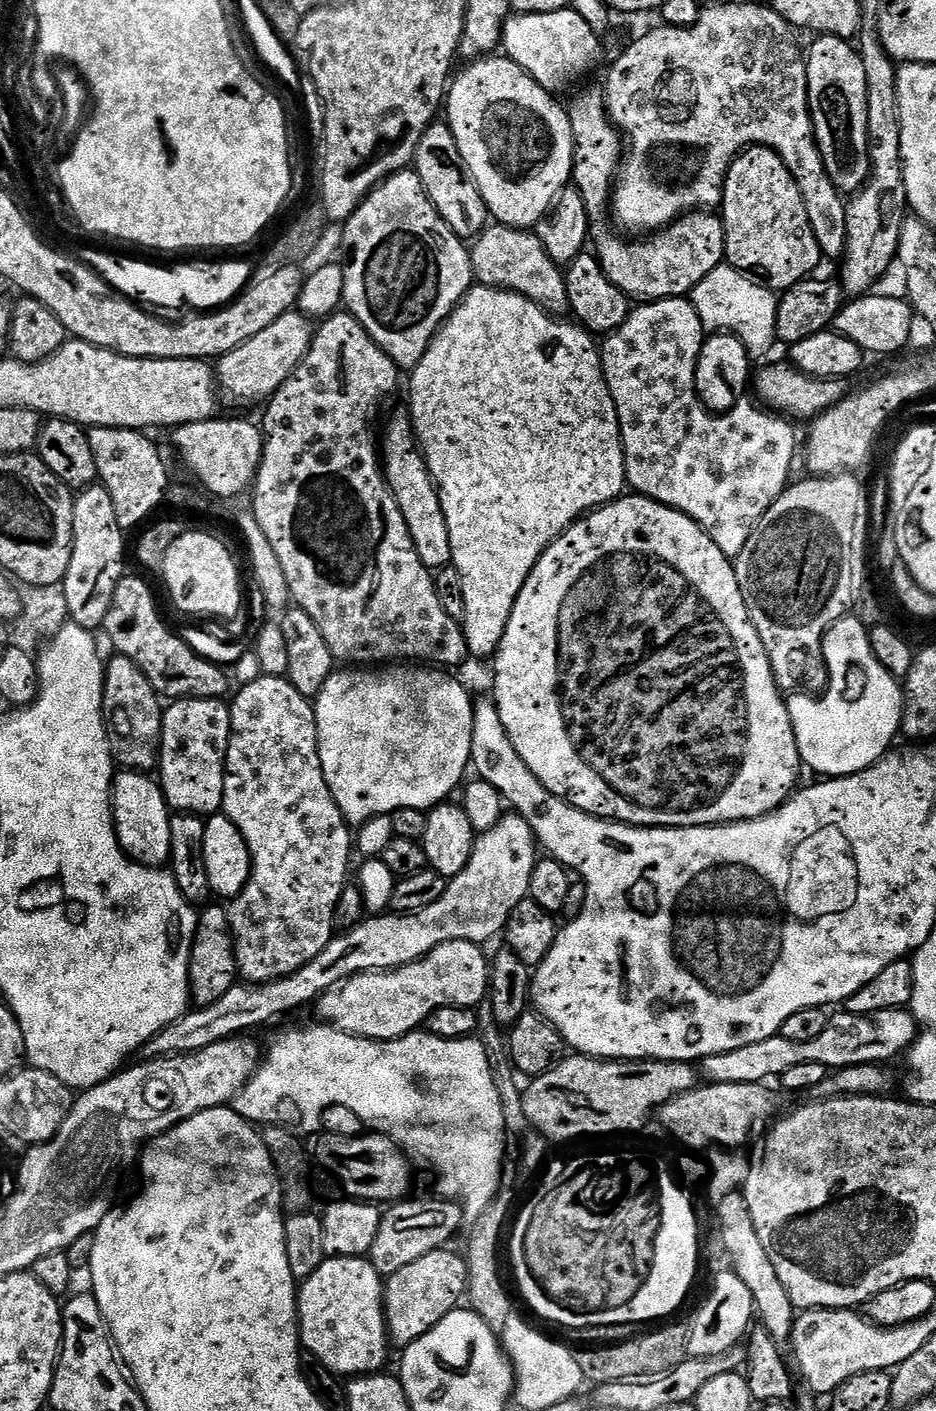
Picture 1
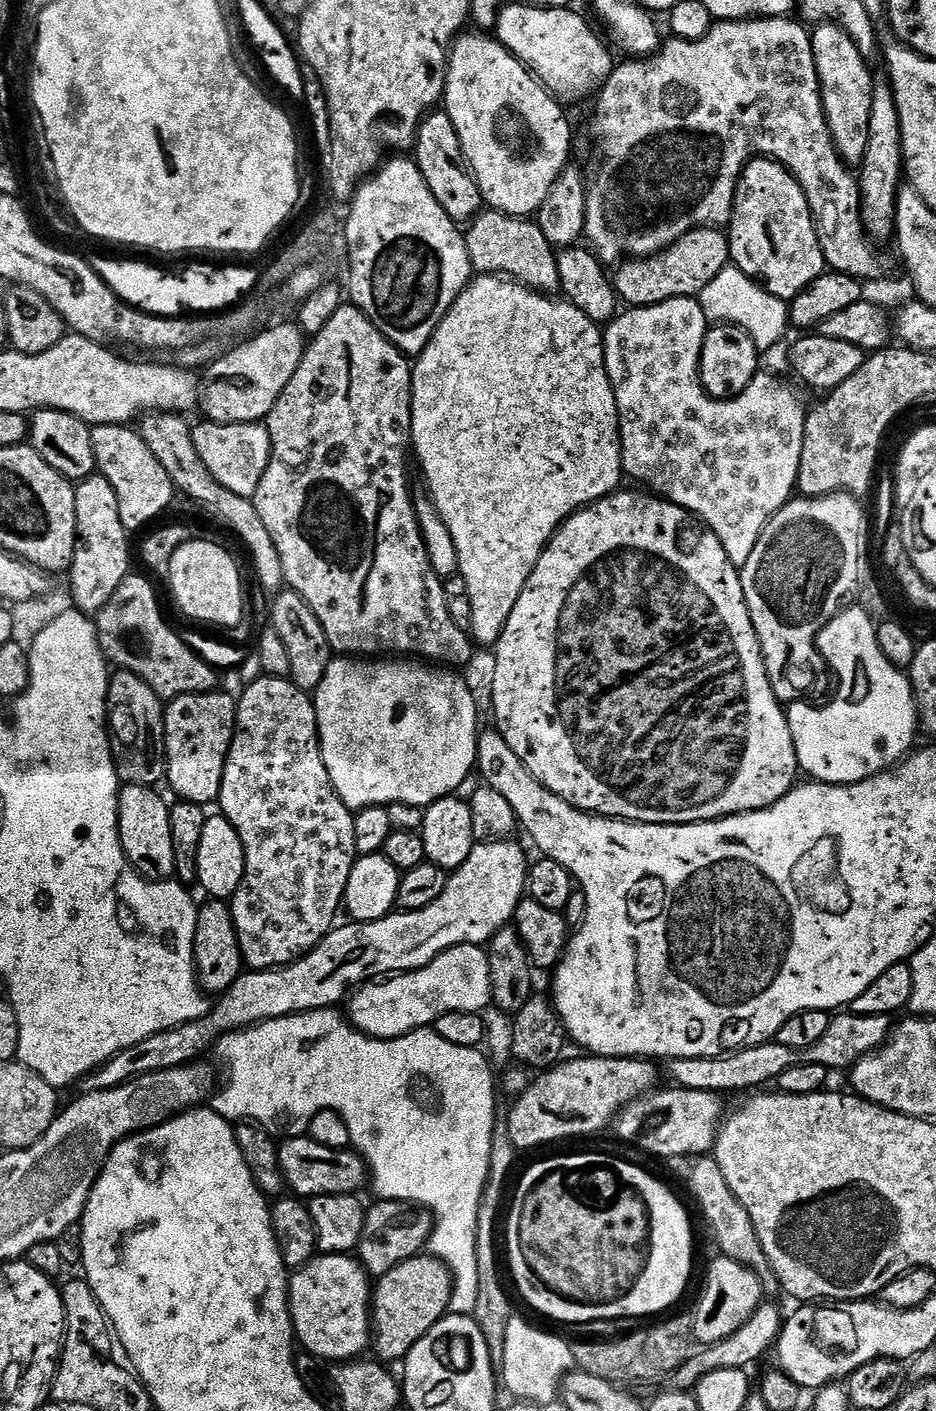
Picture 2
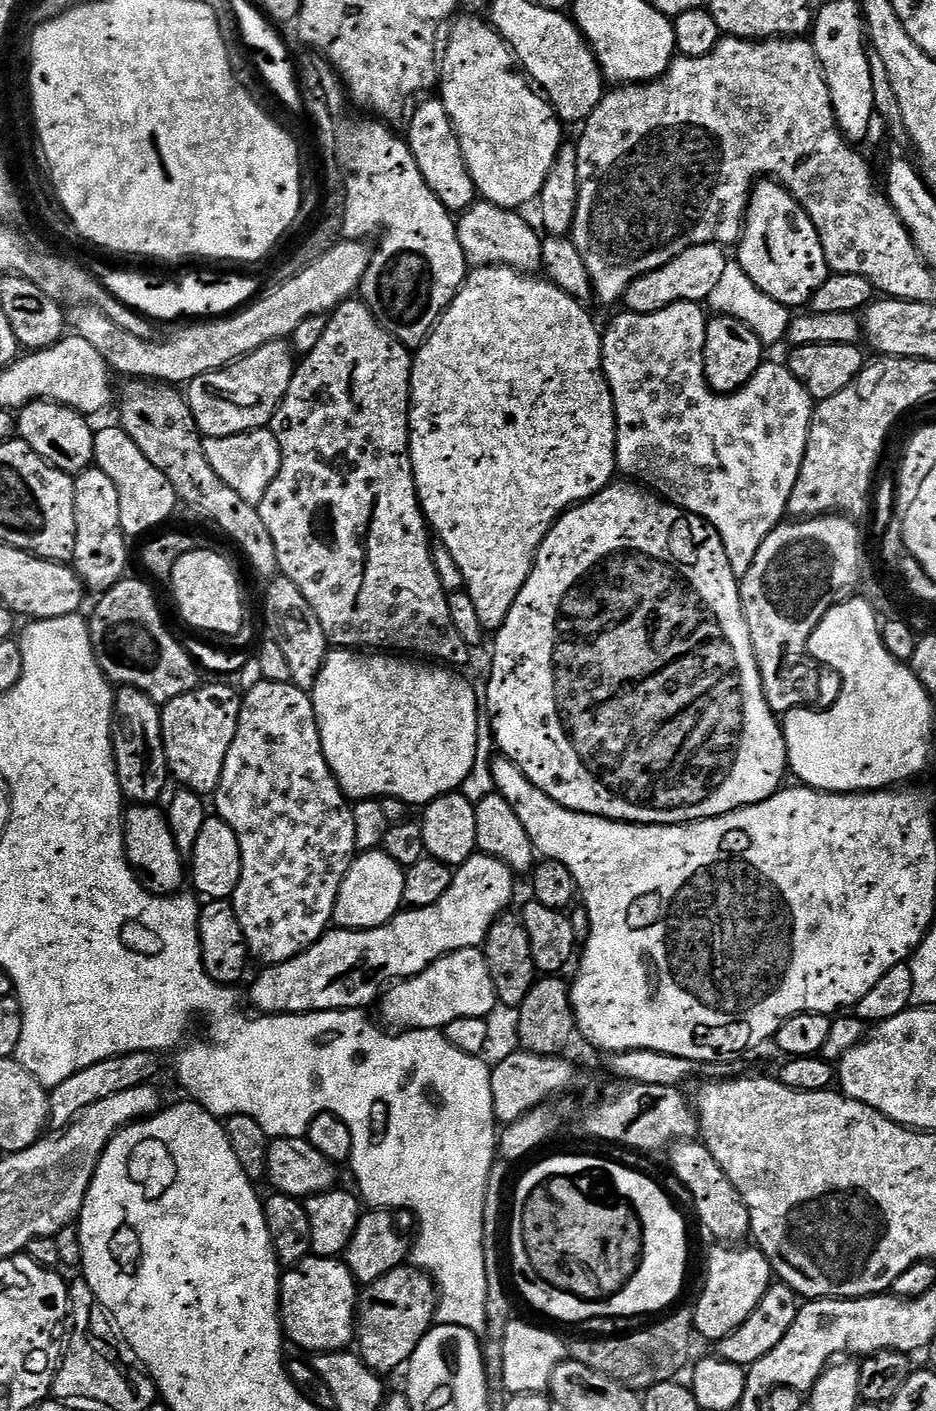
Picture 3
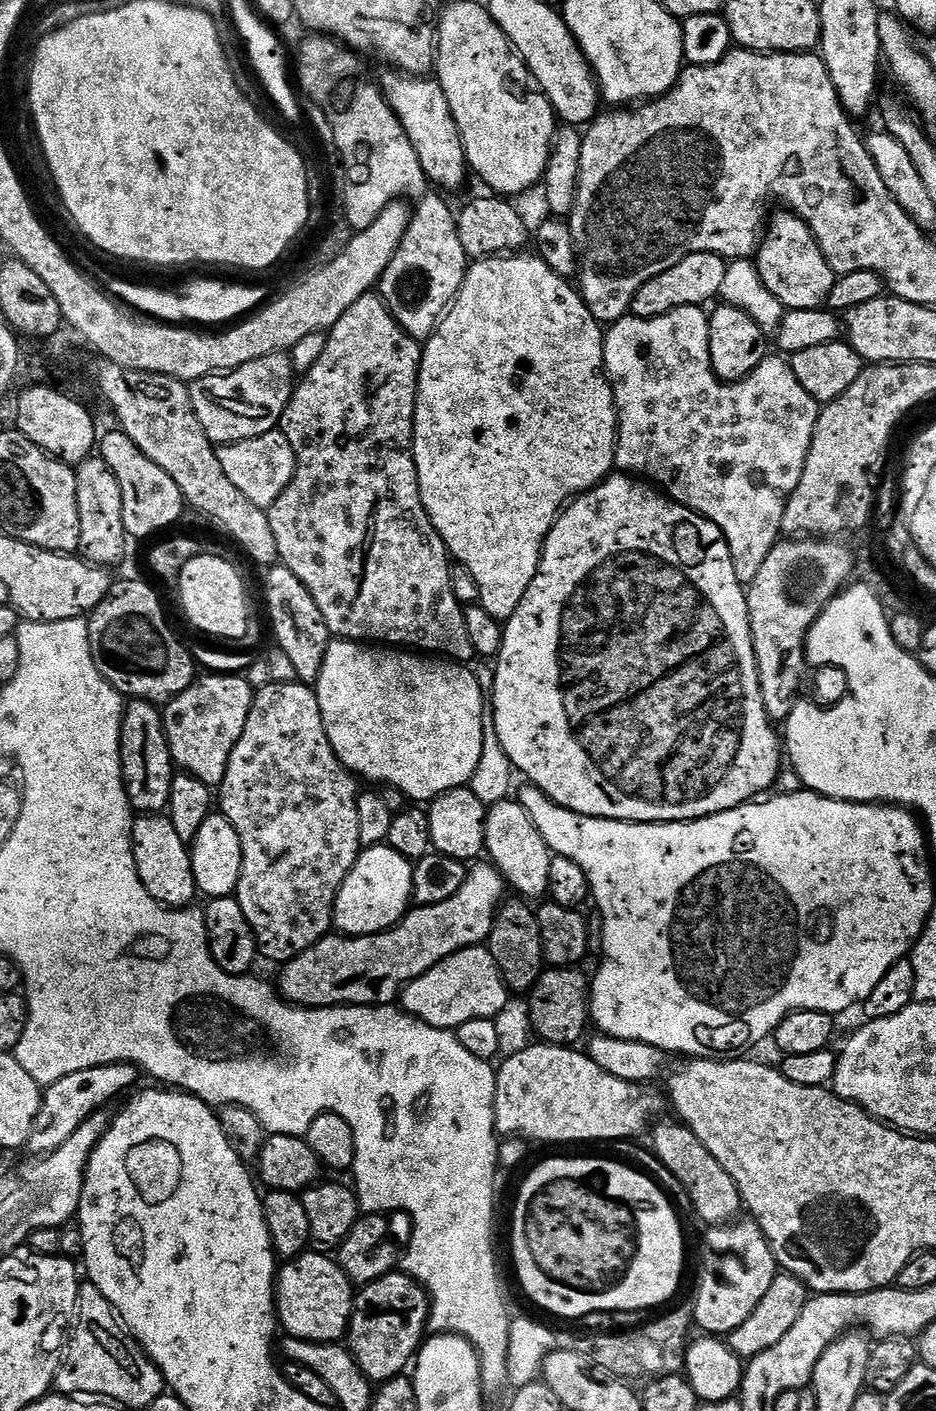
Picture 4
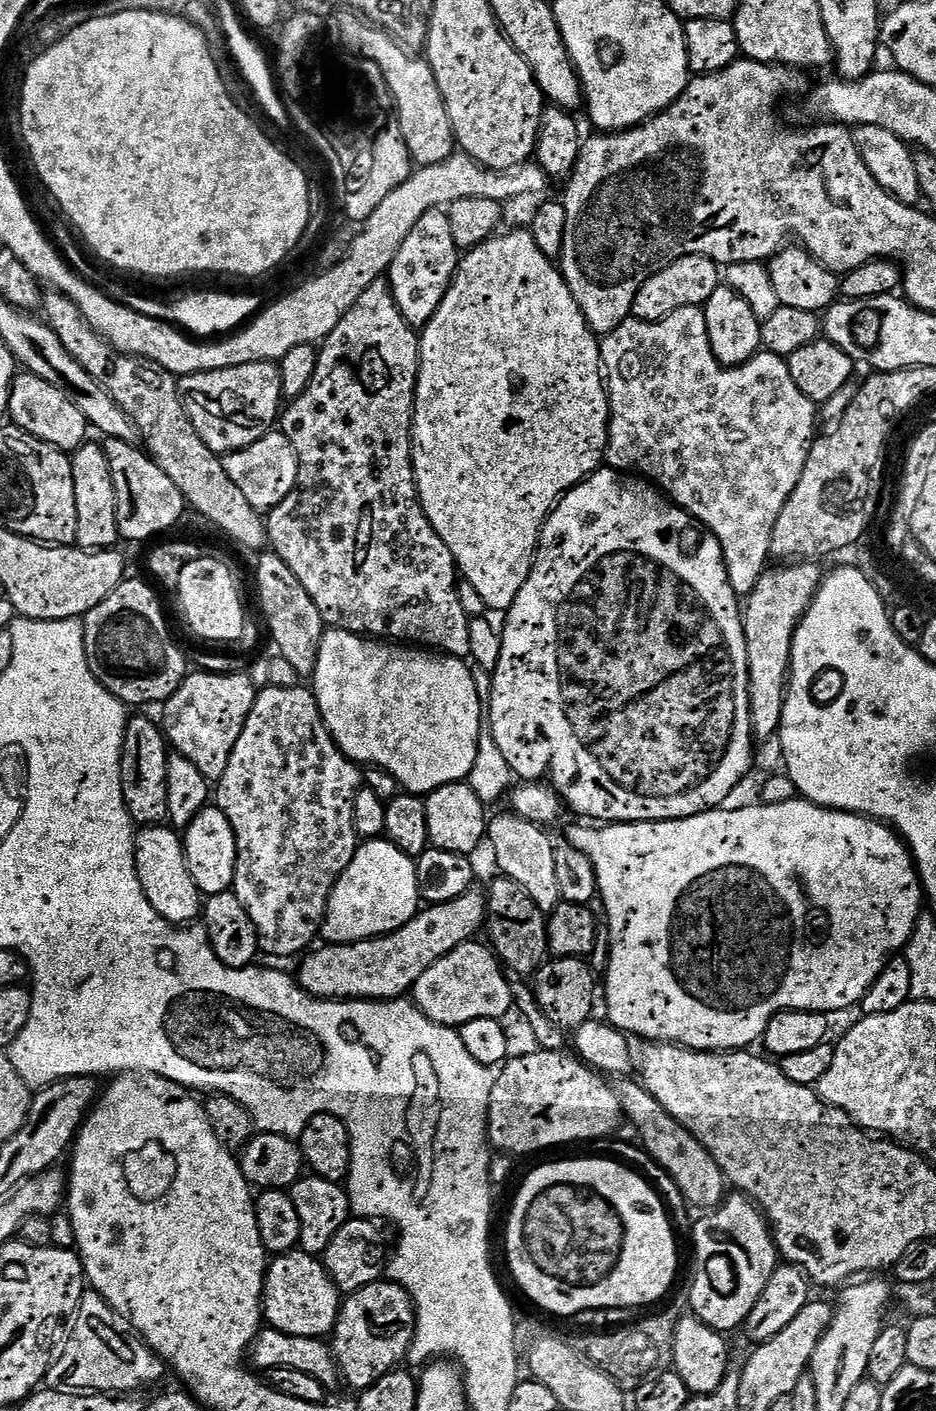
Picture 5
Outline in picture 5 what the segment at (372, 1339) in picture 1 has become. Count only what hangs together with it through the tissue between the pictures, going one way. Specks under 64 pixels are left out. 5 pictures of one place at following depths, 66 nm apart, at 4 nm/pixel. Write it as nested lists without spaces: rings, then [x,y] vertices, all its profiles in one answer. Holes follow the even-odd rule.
[[[303,1250],[277,1255],[264,1277],[264,1315],[267,1327],[295,1336],[327,1337],[340,1316],[342,1293],[328,1277],[323,1263]]]

